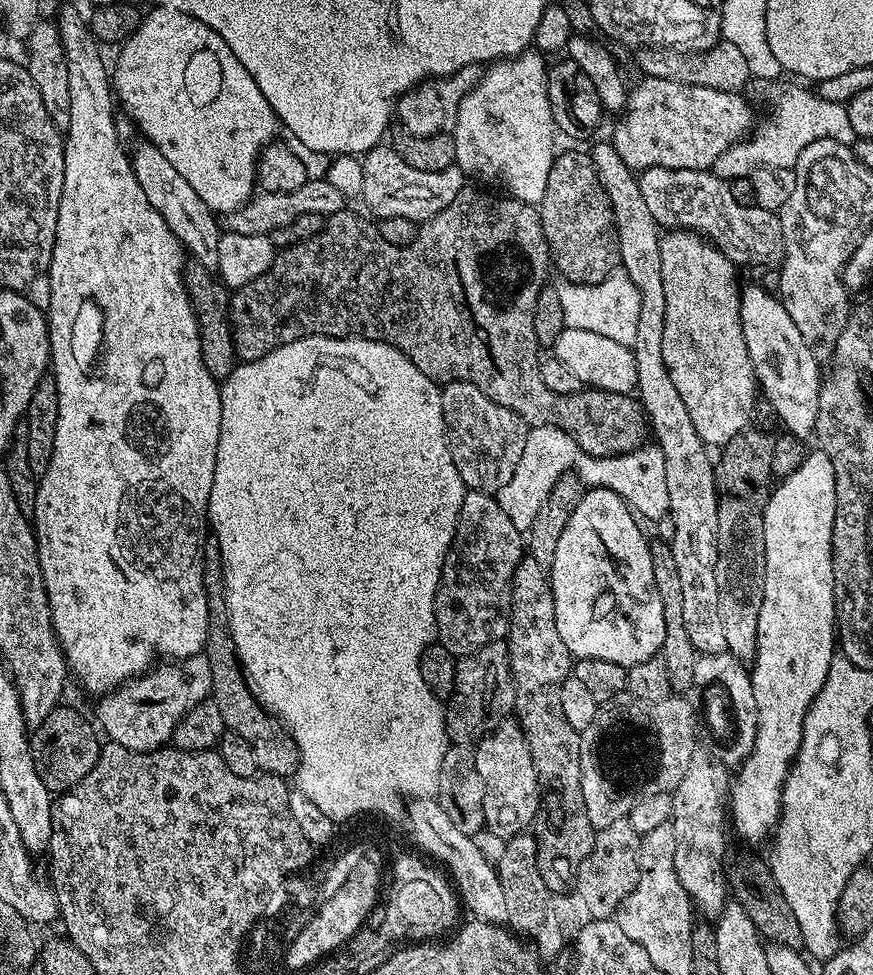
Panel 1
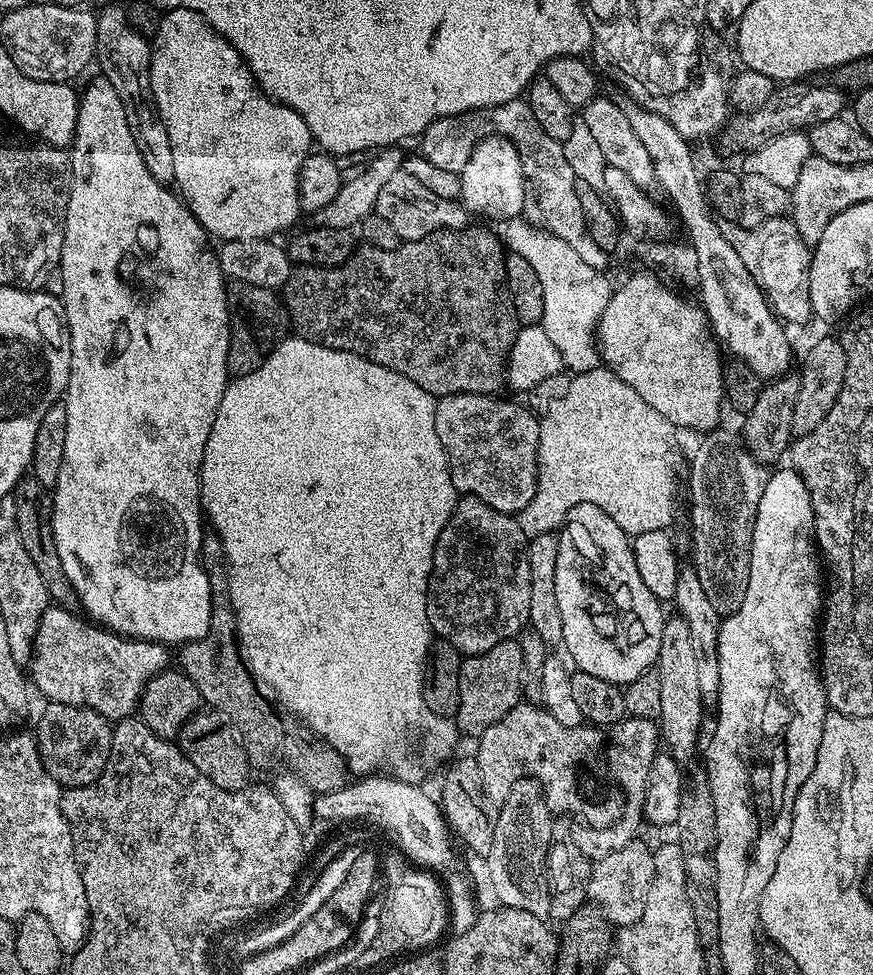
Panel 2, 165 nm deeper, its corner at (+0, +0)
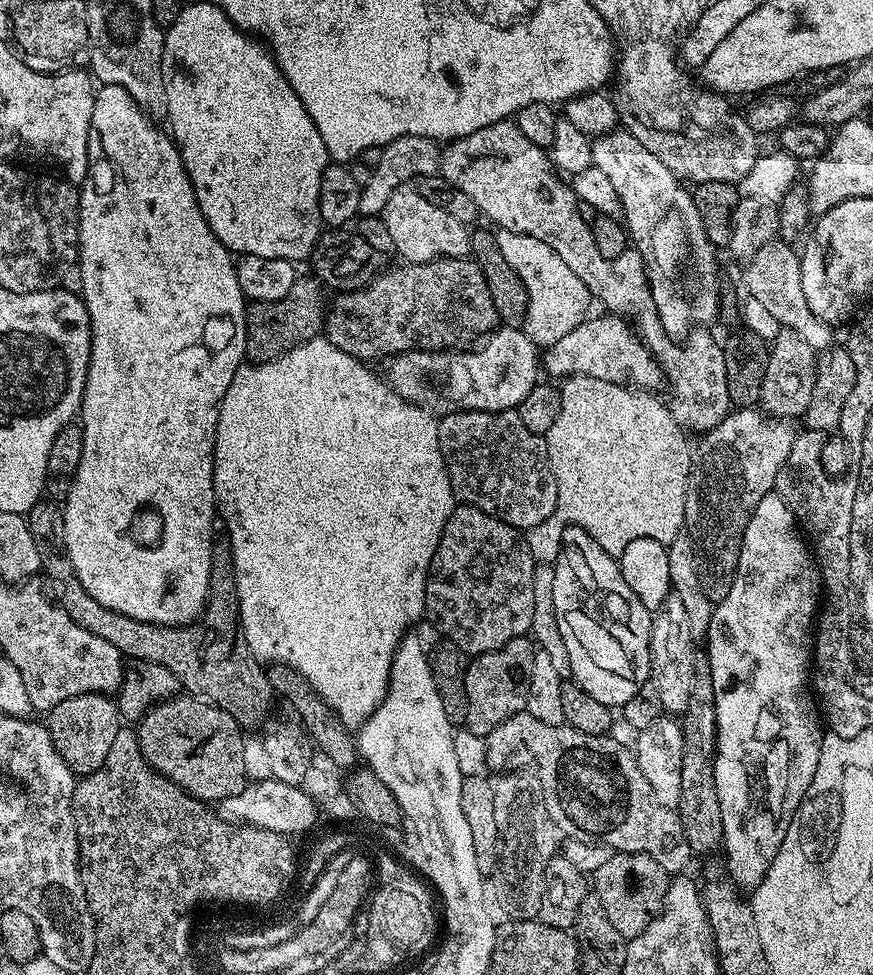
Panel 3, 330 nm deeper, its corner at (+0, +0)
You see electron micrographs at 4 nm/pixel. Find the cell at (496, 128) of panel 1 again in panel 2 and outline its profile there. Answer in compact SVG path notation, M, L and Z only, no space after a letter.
M498 135L484 137L470 154L470 162L466 162L466 166L461 170L460 181L462 190L459 201L473 217L485 216L488 220L507 222L517 219L523 213L524 202L528 199L528 186L524 178L520 152L511 140L505 140L504 137Z

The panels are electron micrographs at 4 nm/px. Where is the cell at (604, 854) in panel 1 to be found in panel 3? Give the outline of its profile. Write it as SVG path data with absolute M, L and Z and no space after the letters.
M613 851L594 873L594 894L602 902L606 918L610 918L614 930L629 941L642 934L642 930L646 930L646 926L650 926L650 922L660 915L666 902L669 879L668 872L654 858L642 852Z

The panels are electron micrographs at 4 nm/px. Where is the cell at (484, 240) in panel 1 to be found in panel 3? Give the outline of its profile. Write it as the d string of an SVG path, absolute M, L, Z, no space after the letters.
M475 259L431 260L425 264L404 262L399 266L401 268L389 267L381 271L379 276L357 292L339 293L335 297L337 300L331 301L323 335L331 344L338 346L338 350L365 362L373 362L379 356L391 358L401 352L460 350L473 343L471 340L475 332L488 327L491 329L497 323L494 298L490 298L490 288L486 286Z

